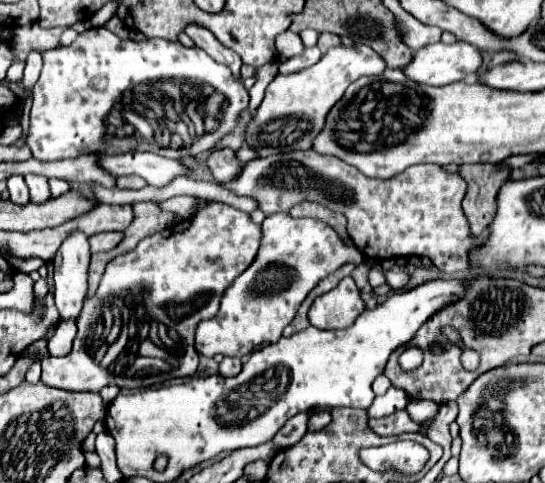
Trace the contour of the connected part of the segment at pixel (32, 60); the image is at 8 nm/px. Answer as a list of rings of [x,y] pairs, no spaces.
[[[31,50],[31,54],[27,56],[27,66],[25,66],[25,74],[23,74],[23,82],[27,88],[31,88],[41,72],[41,52],[39,50]]]

